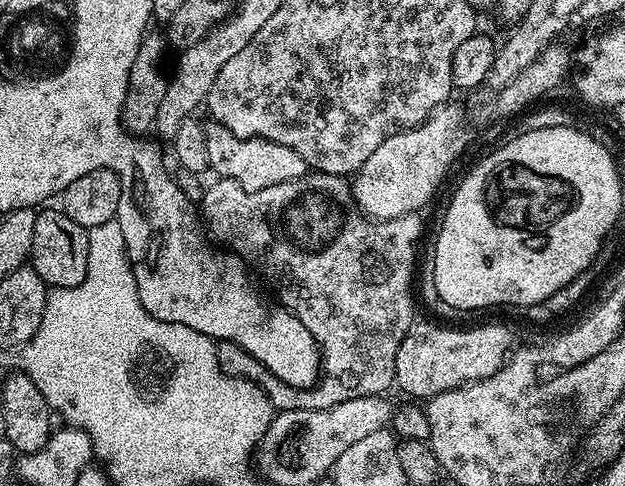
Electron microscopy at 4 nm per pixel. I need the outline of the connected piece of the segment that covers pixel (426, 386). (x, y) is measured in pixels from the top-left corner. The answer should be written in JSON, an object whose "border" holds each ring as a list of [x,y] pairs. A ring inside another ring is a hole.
{"border":[[[419,321],[411,326],[397,349],[395,383],[405,394],[426,401],[443,391],[488,379],[503,368],[512,350],[510,347],[510,333],[495,323],[471,327],[468,331],[454,331],[451,327],[438,327],[435,323]]]}

